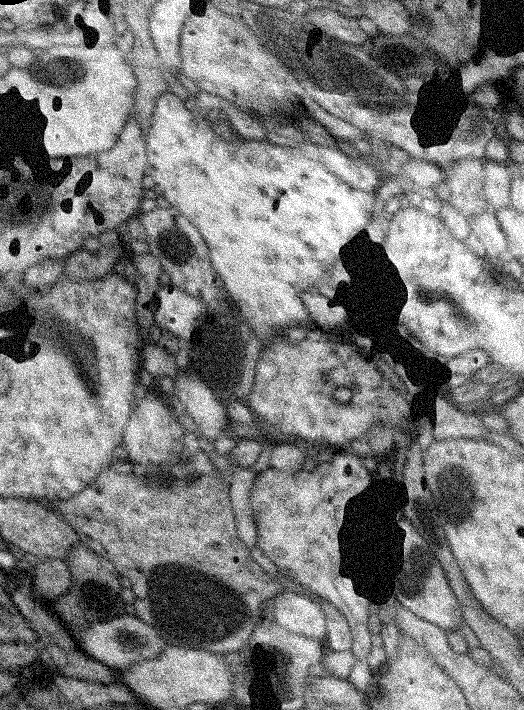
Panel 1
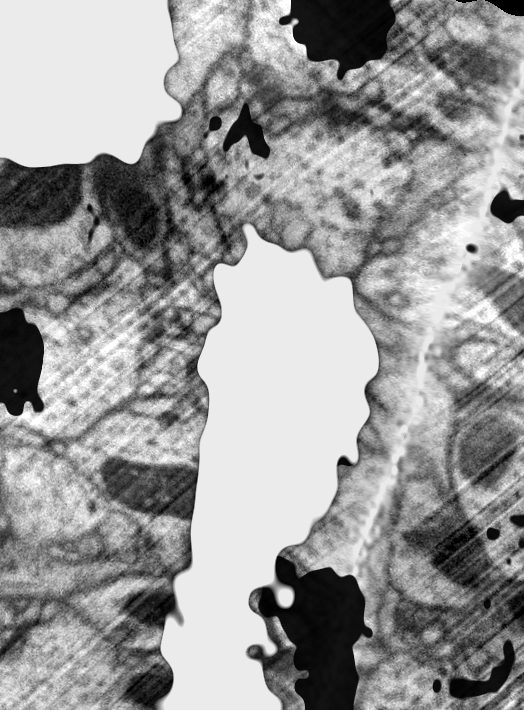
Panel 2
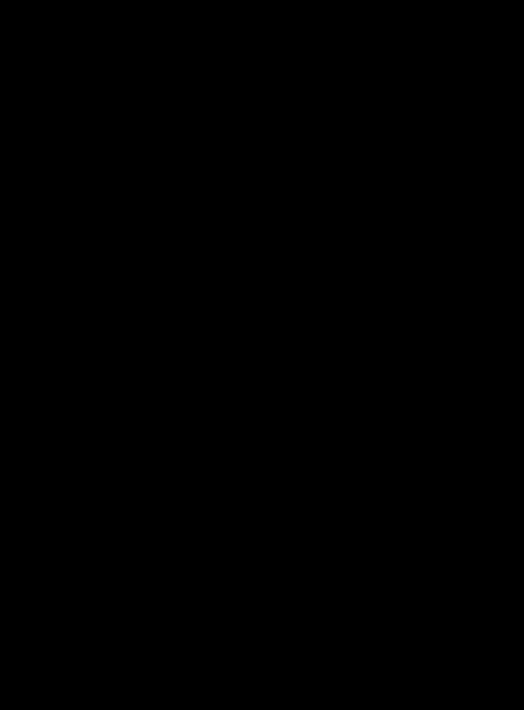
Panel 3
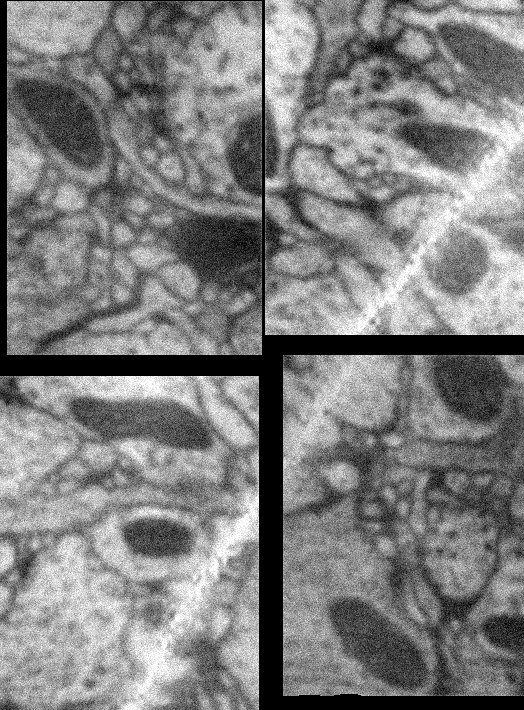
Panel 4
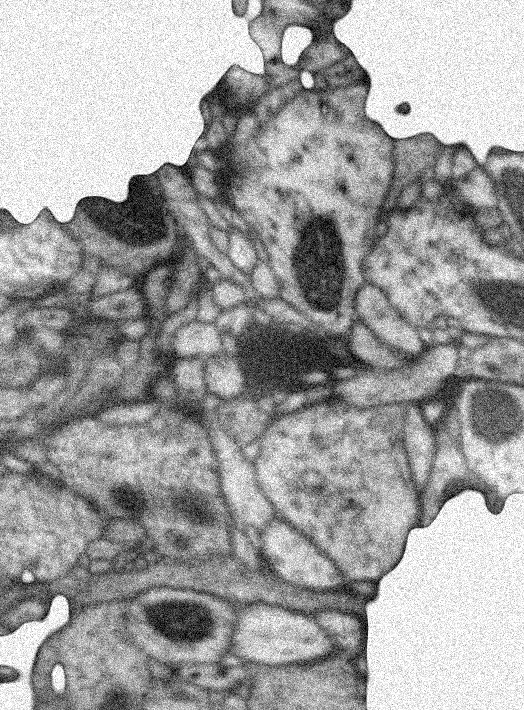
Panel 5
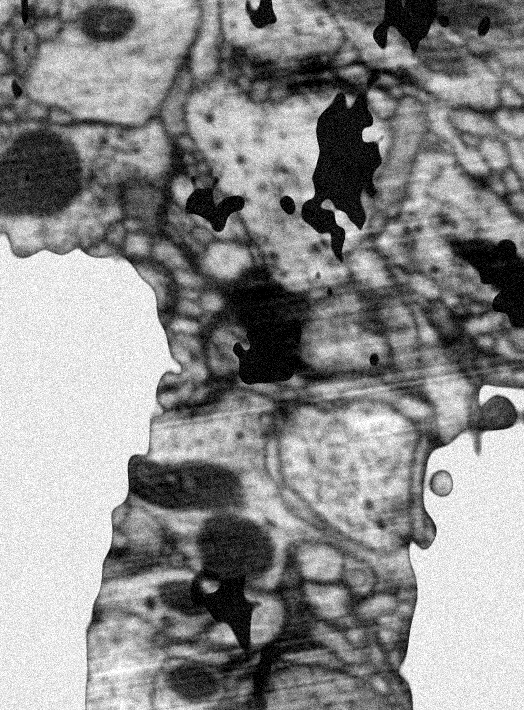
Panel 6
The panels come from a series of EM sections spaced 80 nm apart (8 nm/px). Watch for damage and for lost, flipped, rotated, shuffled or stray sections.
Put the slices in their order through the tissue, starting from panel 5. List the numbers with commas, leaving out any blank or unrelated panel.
5, 4, 2, 6, 1

